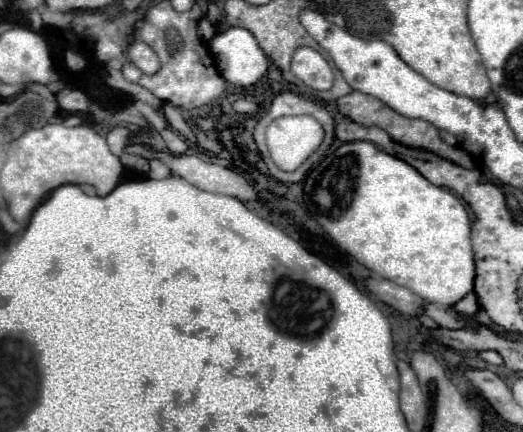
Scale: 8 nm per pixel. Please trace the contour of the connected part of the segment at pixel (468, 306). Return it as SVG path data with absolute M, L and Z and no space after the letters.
M470 291L462 301L458 301L458 305L452 305L452 309L454 309L456 313L462 313L462 315L476 315L476 313L480 311L476 293Z

